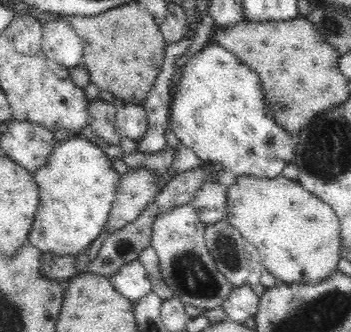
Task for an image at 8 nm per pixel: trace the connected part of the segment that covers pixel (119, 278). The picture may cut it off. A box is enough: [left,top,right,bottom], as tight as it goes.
[110,260,152,304]

